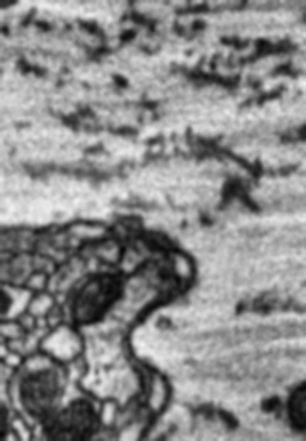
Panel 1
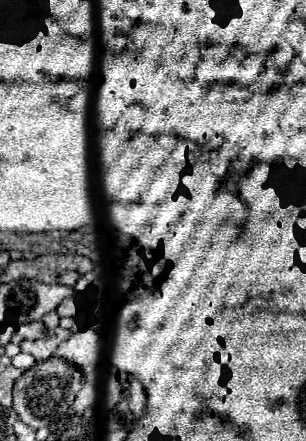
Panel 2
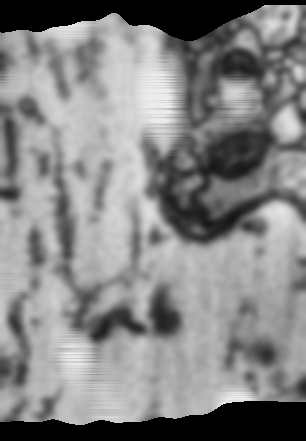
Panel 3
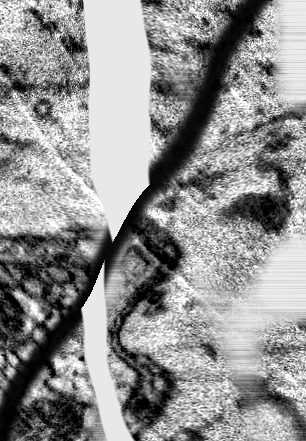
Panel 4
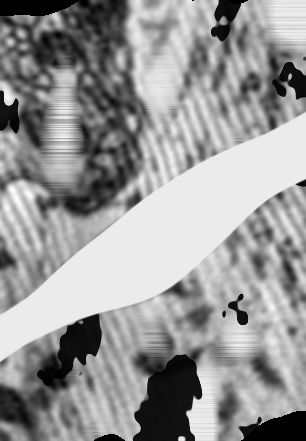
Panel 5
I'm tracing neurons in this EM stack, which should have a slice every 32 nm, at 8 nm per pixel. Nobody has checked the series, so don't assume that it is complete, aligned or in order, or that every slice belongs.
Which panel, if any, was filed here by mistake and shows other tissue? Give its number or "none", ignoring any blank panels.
none

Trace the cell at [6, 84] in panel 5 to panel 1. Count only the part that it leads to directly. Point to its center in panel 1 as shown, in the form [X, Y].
[64, 344]

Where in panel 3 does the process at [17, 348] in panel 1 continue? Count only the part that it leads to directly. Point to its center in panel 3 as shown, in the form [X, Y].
[287, 90]

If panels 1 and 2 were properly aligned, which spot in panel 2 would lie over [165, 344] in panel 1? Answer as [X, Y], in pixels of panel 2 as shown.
[139, 346]

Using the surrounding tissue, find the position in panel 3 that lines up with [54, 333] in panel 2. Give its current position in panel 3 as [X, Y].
[271, 97]

